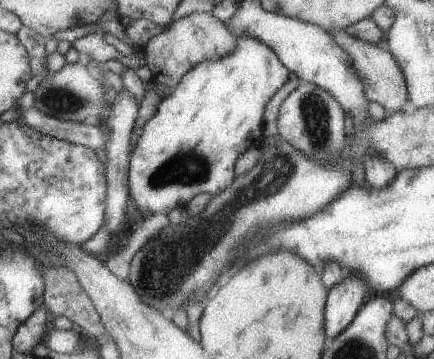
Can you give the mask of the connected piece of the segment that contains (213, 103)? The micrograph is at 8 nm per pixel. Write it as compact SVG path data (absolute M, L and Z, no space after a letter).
M243 35L243 37L237 37L235 47L237 47L237 49L233 49L229 55L225 55L225 57L221 57L221 59L205 59L205 61L197 63L191 71L185 73L181 82L172 89L171 95L161 98L161 103L159 103L159 107L157 107L157 113L144 125L143 135L141 135L141 138L137 141L137 147L133 149L129 161L128 193L131 195L131 199L135 201L135 205L137 205L139 211L143 211L143 213L147 211L147 213L152 214L163 213L168 215L170 211L176 207L186 207L193 197L199 193L208 193L211 196L218 195L227 185L233 183L233 179L236 175L235 167L237 159L253 146L253 142L257 138L261 137L261 135L264 136L263 116L266 106L275 93L289 81L291 73L289 69L281 63L275 51L265 45L263 41L255 39L255 37L245 37L245 35Z

